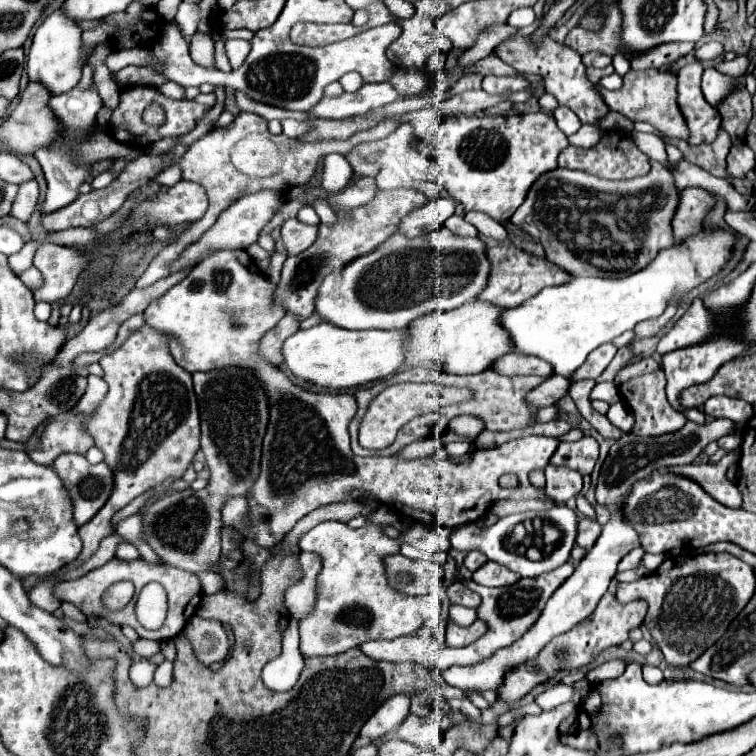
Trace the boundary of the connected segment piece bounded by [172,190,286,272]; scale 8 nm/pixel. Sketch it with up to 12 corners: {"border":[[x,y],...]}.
{"border":[[274,190],[246,194],[172,264],[208,248],[246,250],[286,202]]}

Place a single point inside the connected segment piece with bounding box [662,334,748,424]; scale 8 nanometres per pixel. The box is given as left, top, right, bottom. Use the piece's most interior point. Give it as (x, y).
(697, 364)

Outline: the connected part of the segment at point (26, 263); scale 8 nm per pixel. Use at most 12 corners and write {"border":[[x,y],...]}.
{"border":[[36,242],[26,244],[8,258],[14,274],[32,266]]}

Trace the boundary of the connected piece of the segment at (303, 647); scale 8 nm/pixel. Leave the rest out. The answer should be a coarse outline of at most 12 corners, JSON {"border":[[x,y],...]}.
{"border":[[322,522],[300,538],[320,554],[316,608],[300,620],[304,656],[408,636],[426,604],[390,588],[380,524]]}

